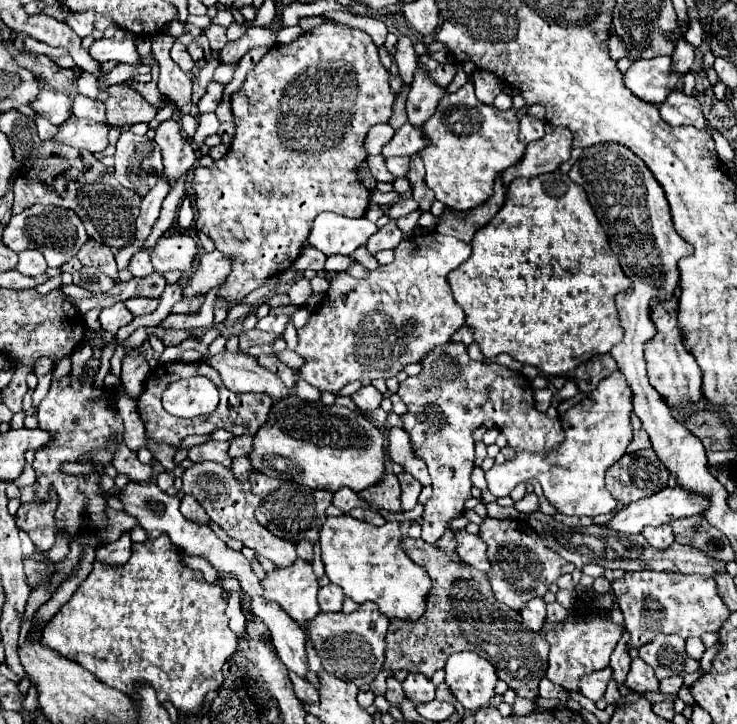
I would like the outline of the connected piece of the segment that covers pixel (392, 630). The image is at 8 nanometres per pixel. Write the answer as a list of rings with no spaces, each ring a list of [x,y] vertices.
[[[448,530],[436,544],[426,544],[420,538],[404,538],[402,548],[416,564],[428,570],[428,576],[432,578],[432,592],[428,596],[426,612],[416,624],[400,620],[390,622],[384,666],[390,666],[392,670],[406,668],[412,674],[432,678],[436,670],[444,668],[450,654],[470,650],[492,662],[498,670],[498,678],[504,680],[518,698],[536,702],[540,698],[538,682],[546,676],[548,642],[542,640],[538,632],[530,632],[516,610],[506,608],[506,604],[500,604],[494,598],[486,574],[470,568],[458,558],[454,532]]]

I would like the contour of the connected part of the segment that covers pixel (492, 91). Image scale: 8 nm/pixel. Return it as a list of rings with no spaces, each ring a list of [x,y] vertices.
[[[476,70],[472,74],[472,82],[476,86],[476,98],[482,104],[492,104],[494,98],[502,92],[504,82],[494,74],[494,72],[486,72],[486,70]]]

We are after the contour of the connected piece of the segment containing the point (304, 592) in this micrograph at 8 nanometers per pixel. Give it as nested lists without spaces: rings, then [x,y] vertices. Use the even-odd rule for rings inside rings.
[[[296,558],[290,568],[274,568],[264,580],[260,580],[260,584],[264,588],[264,598],[278,602],[282,610],[302,628],[320,612],[316,600],[318,580],[312,564],[302,558]]]

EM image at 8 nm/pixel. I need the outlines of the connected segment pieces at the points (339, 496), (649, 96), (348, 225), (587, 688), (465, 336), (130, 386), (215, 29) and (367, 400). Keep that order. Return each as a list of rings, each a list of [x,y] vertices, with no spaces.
[[[342,488],[334,494],[334,502],[332,502],[336,508],[342,510],[342,514],[348,514],[352,508],[356,506],[362,506],[362,500],[356,492],[352,492],[350,488]]]
[[[656,56],[652,60],[632,62],[628,72],[624,74],[624,84],[640,100],[662,104],[662,100],[666,100],[668,96],[668,88],[674,86],[678,80],[678,76],[670,72],[670,66],[670,56]]]
[[[322,212],[324,216],[318,216],[310,230],[310,246],[318,248],[326,256],[352,254],[358,246],[366,244],[366,240],[378,230],[376,224],[372,224],[366,218],[346,218],[334,212]]]
[[[604,668],[604,670],[592,672],[592,674],[588,674],[588,676],[584,676],[580,680],[580,692],[586,698],[590,698],[592,702],[598,702],[604,696],[610,678],[612,678],[612,668]]]
[[[462,326],[462,328],[452,336],[452,340],[454,340],[454,342],[462,342],[464,346],[470,346],[470,344],[474,342],[472,334],[474,334],[474,330],[472,330],[470,326]]]
[[[132,350],[124,360],[122,360],[122,388],[126,394],[130,394],[132,398],[136,398],[142,388],[144,382],[150,374],[150,366],[148,360],[144,356],[140,356],[140,352]]]
[[[212,24],[212,26],[208,26],[206,30],[204,30],[204,34],[206,34],[206,38],[210,40],[210,48],[212,50],[222,50],[224,46],[226,46],[226,28],[222,28],[222,26],[218,26],[218,24]]]
[[[362,386],[356,394],[352,394],[352,400],[356,402],[356,406],[364,412],[372,412],[380,406],[384,396],[380,396],[380,392],[374,386]]]

